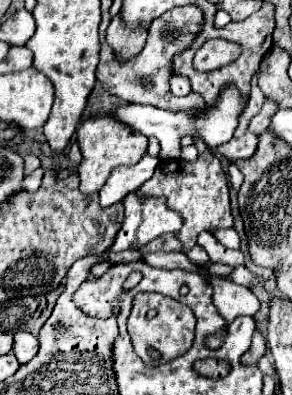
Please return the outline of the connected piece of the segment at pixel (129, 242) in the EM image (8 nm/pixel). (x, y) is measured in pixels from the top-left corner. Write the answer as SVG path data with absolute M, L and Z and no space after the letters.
M138 191L124 197L126 217L122 229L110 251L138 249L162 233L176 233L182 229L182 215L168 209L164 197L144 197Z

